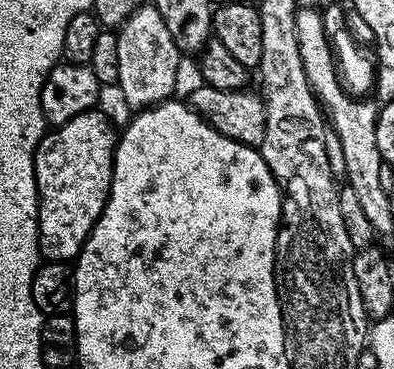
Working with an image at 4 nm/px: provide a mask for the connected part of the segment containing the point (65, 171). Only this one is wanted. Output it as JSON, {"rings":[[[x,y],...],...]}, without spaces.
{"rings":[[[102,109],[93,111],[85,111],[76,117],[72,117],[72,121],[68,121],[64,125],[47,130],[42,140],[38,142],[38,148],[34,154],[34,172],[36,173],[36,185],[38,186],[38,250],[41,258],[46,261],[74,261],[82,252],[82,247],[86,243],[86,239],[90,235],[90,230],[96,225],[96,221],[100,217],[100,213],[106,204],[106,198],[110,195],[110,182],[114,176],[114,145],[116,142],[116,127],[110,124],[108,116],[102,112]]]}

